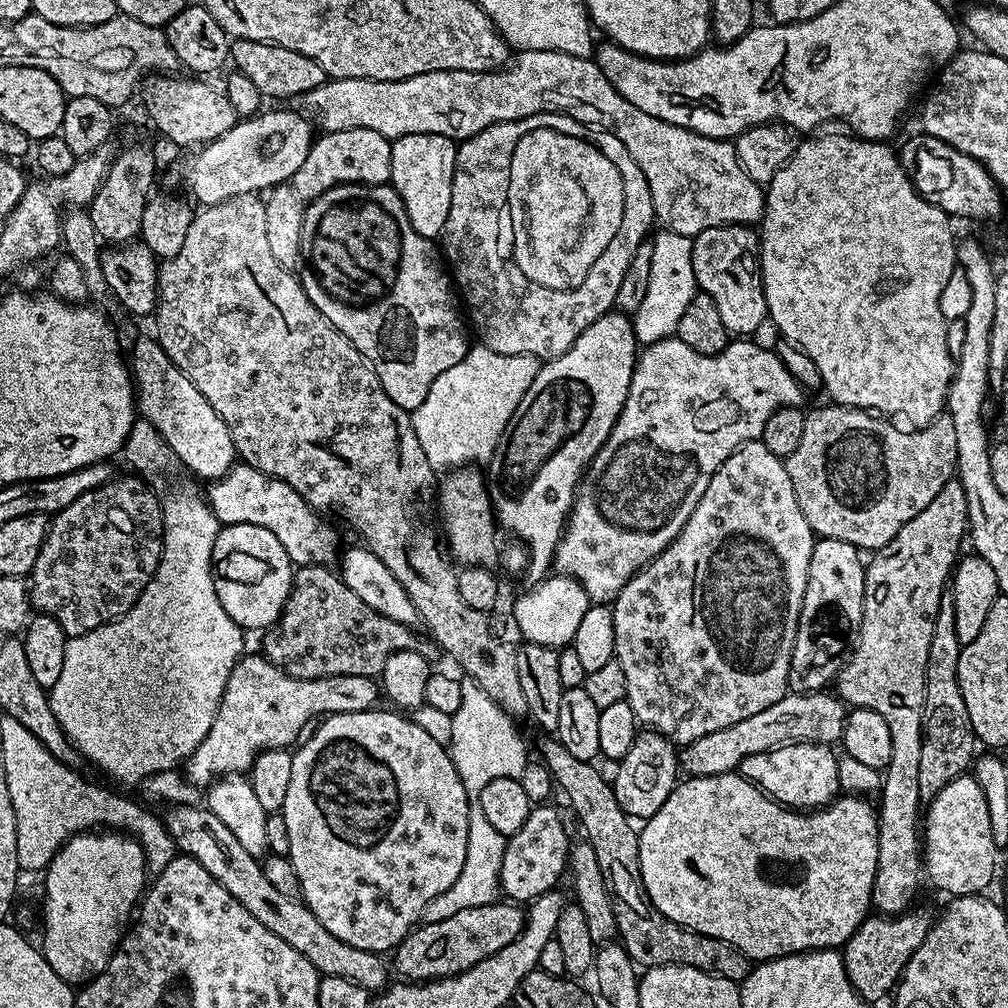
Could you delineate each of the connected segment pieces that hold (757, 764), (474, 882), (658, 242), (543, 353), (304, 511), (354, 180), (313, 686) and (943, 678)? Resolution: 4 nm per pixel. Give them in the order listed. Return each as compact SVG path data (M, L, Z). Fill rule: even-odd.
M789 742L780 748L772 748L769 752L742 758L738 771L785 808L815 810L832 803L841 791L838 782L838 756L832 751L827 744Z
M477 802L470 803L470 834L466 838L466 862L462 865L462 874L458 874L458 882L454 882L450 890L438 894L438 898L426 906L423 923L442 922L442 918L450 918L450 914L458 914L458 910L470 910L474 906L493 903L498 896L505 843L506 837L494 830L482 812L482 806Z
M667 230L658 232L655 233L652 240L654 256L646 296L631 317L636 339L644 346L664 340L675 333L679 319L686 311L686 306L689 306L691 299L696 296L698 291L692 261L693 237L674 234Z
M543 112L521 120L492 124L486 130L471 136L469 140L459 141L454 162L454 182L450 186L450 214L446 214L446 226L442 233L442 241L444 240L442 256L450 269L455 287L458 289L459 299L466 309L467 319L474 332L474 327L476 327L476 332L480 335L479 343L498 354L534 356L541 362L547 362L556 356L566 354L566 350L570 350L574 346L574 342L594 321L613 311L618 298L618 286L621 285L622 278L625 277L626 270L629 269L638 246L641 246L653 231L652 224L657 223L657 218L654 214L652 195L647 186L625 187L622 226L618 226L614 238L610 238L610 246L606 246L606 250L602 250L598 262L594 262L594 266L590 266L590 274L586 274L586 278L582 278L582 282L577 288L550 290L540 286L538 282L526 278L526 274L522 274L522 270L518 270L518 266L512 261L514 234L511 224L508 223L508 171L510 170L510 158L514 154L514 146L518 146L521 138L530 134L530 130L539 128L550 128L558 130L562 134L582 137L587 137L590 132L589 125L565 116L562 112Z
M237 462L221 480L211 481L207 488L208 505L220 519L221 525L249 524L262 526L262 530L270 530L270 534L274 534L274 538L282 542L282 550L286 550L296 566L332 566L337 563L338 553L341 551L339 534L324 521L327 519L321 513L306 503L302 494L294 490L294 486L273 476L264 475L254 466Z
M351 128L324 132L312 141L312 149L294 173L290 183L304 201L318 198L326 190L339 184L387 184L392 179L392 141L378 130Z
M245 654L234 670L230 670L210 734L202 738L198 748L184 761L182 772L196 787L207 789L222 776L247 773L260 752L295 745L298 730L310 719L325 714L337 716L366 712L377 707L376 699L381 699L381 696L379 683L370 676L327 676L303 680L286 674L263 654Z
M946 592L939 602L938 614L932 621L930 650L926 658L926 690L924 691L924 721L922 722L922 759L918 769L918 790L920 799L929 802L952 779L965 775L973 767L978 752L978 741L972 735L970 718L966 714L966 702L962 702L962 690L958 686L958 658L961 645L958 630L954 627L954 602L951 593Z

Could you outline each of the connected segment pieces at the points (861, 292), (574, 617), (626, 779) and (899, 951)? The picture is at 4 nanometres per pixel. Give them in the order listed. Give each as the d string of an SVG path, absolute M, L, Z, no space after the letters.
M847 134L847 135L848 135L848 136L816 136L816 135L813 135L813 136L812 136L812 137L811 137L811 138L808 138L808 139L812 139L812 138L813 138L813 140L808 140L808 141L806 141L806 142L805 142L805 144L804 144L804 141L803 141L803 143L801 143L801 144L800 144L800 145L799 145L799 147L797 147L797 150L796 150L796 152L795 152L795 153L794 153L794 154L793 154L793 155L792 155L792 157L791 157L791 158L789 158L789 160L787 160L787 162L786 162L786 163L784 163L784 164L783 164L783 166L782 166L782 167L780 167L780 169L779 169L779 170L778 170L778 174L774 174L774 178L773 178L773 179L772 179L772 180L771 180L771 182L769 182L769 183L768 183L768 185L767 185L767 186L766 186L766 195L765 195L765 197L764 197L764 214L763 214L763 217L762 217L762 219L761 219L761 220L760 220L760 221L759 221L759 224L758 224L758 235L759 235L759 238L760 238L760 281L761 281L761 282L762 282L762 286L763 286L763 287L764 287L764 293L765 293L765 294L766 294L766 306L767 306L767 307L768 307L768 314L767 314L767 319L768 319L768 320L769 320L769 321L770 321L770 324L773 324L773 326L774 326L774 327L776 327L776 328L777 328L777 330L778 330L778 331L780 331L780 332L781 332L781 333L780 333L780 334L779 334L779 335L780 335L780 336L781 336L781 337L783 337L783 339L785 339L785 340L788 340L788 341L789 341L789 342L791 342L791 343L792 343L792 344L796 344L796 345L797 345L797 346L799 346L799 348L801 348L801 349L802 349L802 350L806 350L806 354L810 354L810 358L814 358L814 362L815 362L815 364L816 364L816 365L818 365L818 370L819 370L819 371L820 371L820 373L821 373L821 374L822 374L822 378L823 378L823 379L824 379L824 386L823 386L823 391L824 391L824 392L825 392L825 393L827 393L827 392L829 392L829 394L830 394L830 395L832 395L832 396L829 396L829 397L831 397L831 399L832 399L832 400L833 400L833 401L835 401L835 403L837 403L837 404L844 404L844 405L846 405L846 406L847 406L847 407L848 407L848 408L863 408L863 409L865 409L865 410L871 410L871 411L872 411L872 412L873 412L873 413L876 413L876 414L891 414L891 415L892 415L892 416L893 416L893 417L896 417L896 416L905 416L905 418L906 418L906 419L908 419L908 420L909 420L909 422L910 422L910 423L909 423L909 425L912 425L912 426L923 426L923 425L926 425L926 424L928 424L928 423L930 423L930 422L931 422L931 420L932 420L932 419L934 419L934 418L935 418L935 417L936 417L936 416L939 416L939 415L941 415L941 413L943 413L943 412L944 412L944 411L945 411L945 408L946 408L946 401L947 401L947 398L948 398L948 385L949 385L949 384L951 384L951 382L952 382L952 378L953 378L953 375L954 375L954 356L953 356L953 353L952 353L952 356L951 356L951 354L950 354L950 353L948 353L948 324L947 324L947 322L946 322L946 321L944 321L944 312L943 312L943 310L942 310L942 309L940 309L940 299L942 299L942 298L943 298L943 296L944 296L944 287L946 287L946 286L947 286L947 284L948 284L948 283L950 283L950 282L951 282L951 280L952 280L952 271L954 271L954 270L955 270L955 271L957 271L957 268L958 268L958 261L957 261L957 259L956 259L956 246L957 246L957 243L958 243L958 240L957 240L957 237L955 237L955 238L954 238L954 237L952 237L952 224L953 224L953 221L952 221L952 220L951 220L951 219L950 219L950 217L949 217L949 216L948 216L948 215L947 215L947 214L945 214L945 212L943 212L943 210L942 210L942 209L940 209L940 208L939 208L939 207L938 207L938 206L934 206L934 205L933 205L933 204L931 204L931 203L930 203L930 202L926 202L926 198L922 198L922 194L918 194L918 190L917 190L917 189L916 189L916 188L915 188L915 187L914 187L914 186L913 186L913 185L912 185L912 183L911 183L911 182L910 182L910 178L909 178L909 177L908 177L908 175L907 175L907 174L906 174L906 170L905 170L905 169L904 169L904 167L903 167L903 166L902 166L902 165L900 165L900 158L899 158L899 155L898 155L898 152L897 152L897 149L896 149L896 148L895 148L895 147L893 147L893 148L891 148L891 146L890 146L890 145L891 145L891 143L888 143L888 142L881 142L881 141L879 141L879 140L865 140L865 139L863 139L863 138L861 138L861 137L859 137L859 136L857 136L857 135L855 135L855 134Z
M559 574L549 575L531 587L529 592L524 592L517 598L516 605L512 608L512 616L524 635L523 639L529 644L541 644L557 650L571 645L578 625L582 623L582 614L586 614L590 607L586 590L572 577Z
M651 730L637 731L630 750L615 765L616 780L611 781L614 794L618 798L618 806L637 821L649 820L658 810L662 810L662 802L670 798L678 783L678 748L671 740L667 740L661 732Z
M913 907L901 916L869 915L842 946L846 974L861 1000L865 1002L880 1000L887 992L889 995L899 984L905 966L918 950L918 946L922 946L926 934L934 923L934 916L920 907Z

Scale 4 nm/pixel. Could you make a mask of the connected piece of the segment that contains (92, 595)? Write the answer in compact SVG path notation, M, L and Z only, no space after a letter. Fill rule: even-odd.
M117 475L107 480L101 488L82 494L82 498L70 502L66 510L57 512L51 517L42 550L38 550L38 562L34 562L30 573L31 607L37 613L54 618L70 638L127 614L160 565L164 549L161 501L143 484L145 481L139 475L128 475L132 476Z

